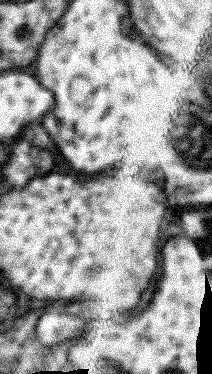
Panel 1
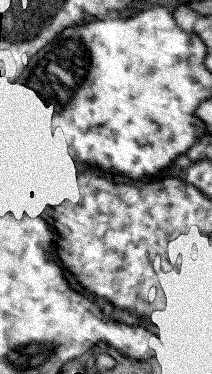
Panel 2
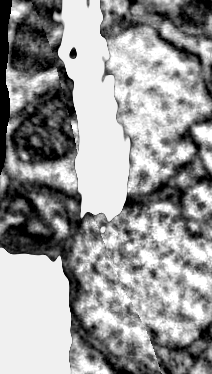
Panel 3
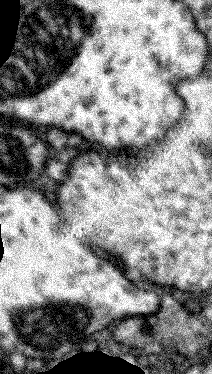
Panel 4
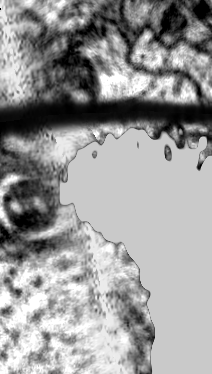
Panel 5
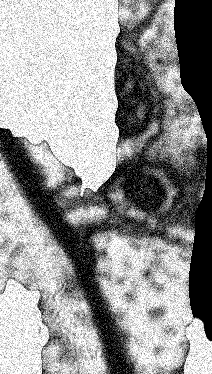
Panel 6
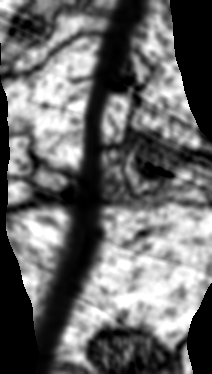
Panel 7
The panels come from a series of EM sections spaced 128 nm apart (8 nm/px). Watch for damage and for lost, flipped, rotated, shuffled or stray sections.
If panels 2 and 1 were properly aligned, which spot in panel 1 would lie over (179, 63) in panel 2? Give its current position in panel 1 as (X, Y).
(62, 44)

